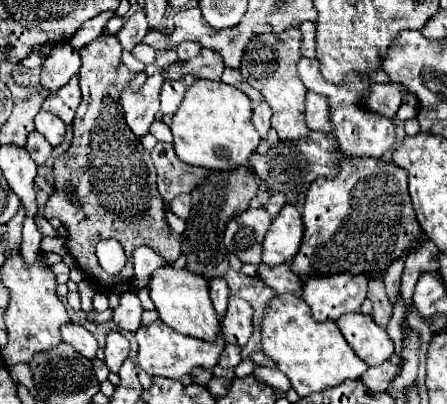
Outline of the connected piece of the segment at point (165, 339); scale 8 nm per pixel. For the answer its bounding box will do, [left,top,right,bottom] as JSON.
[135,320,225,380]

